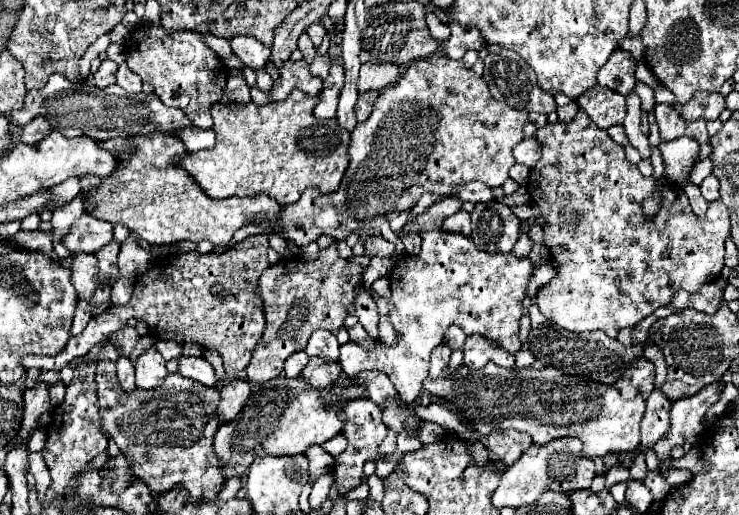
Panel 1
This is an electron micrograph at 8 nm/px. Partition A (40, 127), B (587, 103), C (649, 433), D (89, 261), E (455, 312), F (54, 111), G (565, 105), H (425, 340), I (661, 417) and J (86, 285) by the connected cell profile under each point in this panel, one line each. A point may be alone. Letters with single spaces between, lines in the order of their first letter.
A
B
C I
D J
E H
F
G

